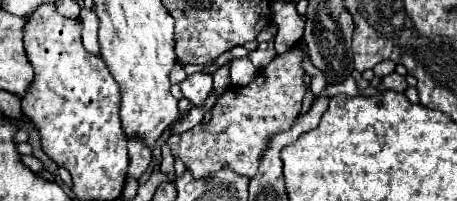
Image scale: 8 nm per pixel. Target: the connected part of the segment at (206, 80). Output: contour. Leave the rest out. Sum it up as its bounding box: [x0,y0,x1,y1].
[180,73,212,105]

